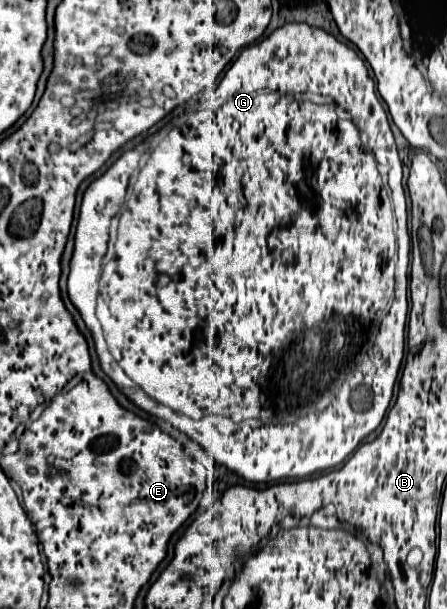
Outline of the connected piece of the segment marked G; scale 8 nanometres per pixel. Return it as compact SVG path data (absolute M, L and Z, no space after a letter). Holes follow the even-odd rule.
M285 23L263 41L245 47L239 53L237 61L233 61L233 65L225 73L223 81L219 83L212 103L196 104L195 113L195 107L192 105L187 102L183 115L173 118L158 132L147 136L135 149L125 151L85 191L75 233L75 251L71 259L69 297L93 333L95 349L101 359L101 369L137 407L155 417L171 421L187 437L199 441L221 465L239 473L251 483L305 479L325 469L341 465L361 445L361 441L379 427L391 403L393 385L401 367L401 359L404 358L405 329L409 315L407 294L411 249L407 225L407 199L401 183L401 160L398 150L395 149L395 139L387 121L387 113L375 93L375 83L369 77L365 61L327 31L311 27L307 23ZM303 93L329 97L331 103L315 105L311 101L301 99L299 95ZM337 105L349 113L347 119L341 119L337 115ZM387 161L391 161L391 167L387 169L387 175L391 179L387 181L391 199L387 195L387 189L383 187L383 177L379 171L379 163ZM110 241L115 242L117 257L115 251L107 249Z

